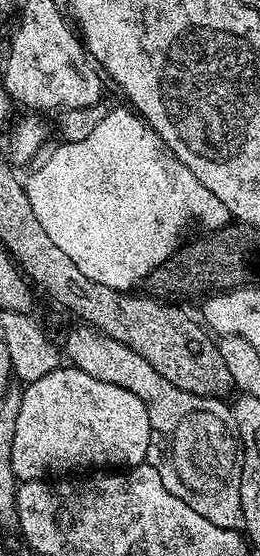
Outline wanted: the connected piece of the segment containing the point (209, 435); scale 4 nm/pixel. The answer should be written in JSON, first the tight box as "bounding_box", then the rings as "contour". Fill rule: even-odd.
{"bounding_box":[64,324,242,530],"contour":[[[78,324],[66,338],[64,354],[71,358],[74,368],[82,369],[96,380],[127,389],[147,406],[151,436],[146,462],[160,472],[160,480],[164,480],[164,488],[172,496],[184,500],[204,520],[212,520],[216,528],[238,530],[241,527],[242,441],[238,438],[234,411],[223,399],[196,396],[184,392],[184,388],[176,388],[176,384],[168,384],[144,356],[136,356],[132,348],[93,326]]]}

